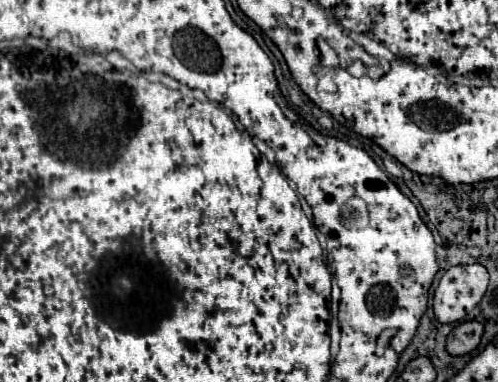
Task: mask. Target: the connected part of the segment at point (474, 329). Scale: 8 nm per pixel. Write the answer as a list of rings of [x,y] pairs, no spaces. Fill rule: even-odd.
[[[464,321],[460,325],[456,325],[452,329],[452,333],[448,335],[448,341],[446,341],[446,351],[452,355],[452,357],[458,357],[458,355],[466,355],[466,353],[472,353],[478,343],[480,343],[480,337],[482,337],[482,323],[478,321]]]

